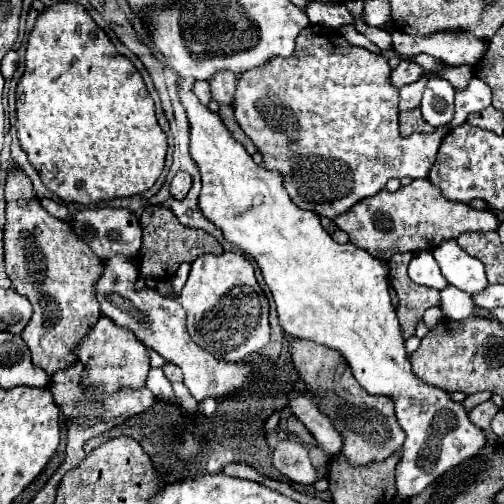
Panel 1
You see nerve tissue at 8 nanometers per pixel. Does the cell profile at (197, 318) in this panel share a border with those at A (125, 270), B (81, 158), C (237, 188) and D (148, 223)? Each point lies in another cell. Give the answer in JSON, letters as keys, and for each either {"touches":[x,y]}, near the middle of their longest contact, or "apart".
{"A":{"touches":[195,341]},"B":"apart","C":{"touches":[239,249]},"D":{"touches":[208,252]}}

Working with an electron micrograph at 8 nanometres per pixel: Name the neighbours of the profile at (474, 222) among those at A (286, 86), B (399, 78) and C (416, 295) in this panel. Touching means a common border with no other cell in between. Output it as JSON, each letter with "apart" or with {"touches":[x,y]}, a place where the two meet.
{"A":{"touches":[357,202]},"B":"apart","C":{"touches":[398,253]}}

